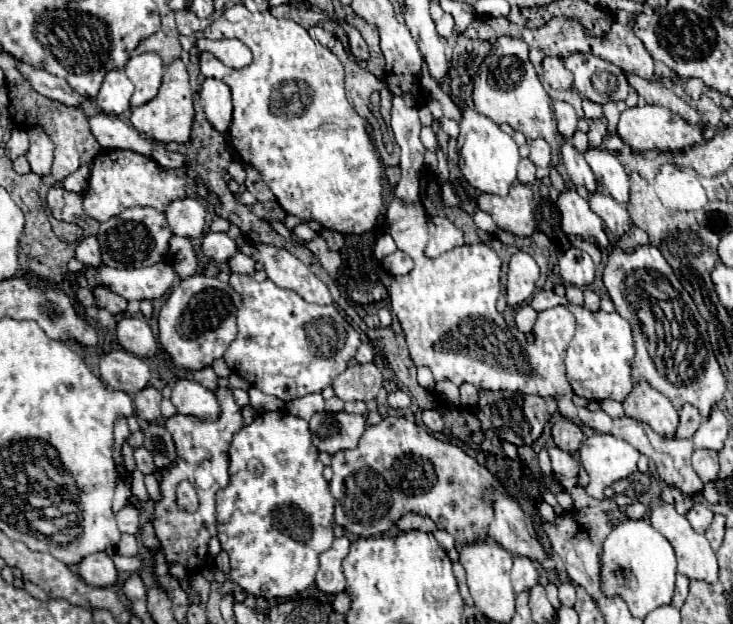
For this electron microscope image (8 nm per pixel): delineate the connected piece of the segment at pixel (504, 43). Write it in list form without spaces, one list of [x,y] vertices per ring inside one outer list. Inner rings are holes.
[[[496,38],[490,54],[480,64],[474,76],[474,104],[476,110],[496,124],[508,124],[520,130],[528,140],[544,138],[548,144],[556,144],[558,130],[554,120],[554,100],[544,90],[538,74],[528,58],[528,46],[520,38]]]

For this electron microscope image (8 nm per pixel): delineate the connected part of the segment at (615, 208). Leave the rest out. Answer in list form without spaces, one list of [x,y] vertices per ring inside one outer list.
[[[592,192],[588,194],[588,204],[592,208],[592,212],[596,212],[604,224],[608,226],[608,230],[618,238],[624,232],[630,230],[630,218],[628,218],[628,210],[626,204],[616,202],[610,196],[604,196],[600,192]]]

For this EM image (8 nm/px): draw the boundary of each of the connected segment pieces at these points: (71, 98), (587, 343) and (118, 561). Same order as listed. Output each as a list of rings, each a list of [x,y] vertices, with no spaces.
[[[18,62],[18,70],[22,70],[22,74],[26,74],[26,78],[30,78],[30,84],[34,86],[34,90],[38,90],[46,98],[58,100],[58,102],[62,102],[66,106],[74,106],[74,108],[82,106],[86,100],[78,92],[74,92],[64,78],[52,76],[46,70],[34,70],[32,66],[26,66],[24,62]]]
[[[538,290],[530,306],[536,312],[554,308],[554,306],[566,306],[574,316],[576,316],[576,334],[572,338],[565,358],[566,378],[572,386],[572,390],[586,398],[586,400],[624,400],[620,394],[614,394],[614,382],[622,382],[622,366],[628,366],[630,360],[634,358],[634,340],[632,340],[632,330],[630,324],[620,316],[620,314],[606,314],[606,312],[590,312],[582,306],[572,306],[564,296],[554,294],[554,290]]]
[[[114,554],[114,564],[118,566],[120,572],[138,572],[142,566],[144,566],[144,560],[140,556],[134,556],[134,558],[126,558],[126,556],[120,556],[120,554]]]

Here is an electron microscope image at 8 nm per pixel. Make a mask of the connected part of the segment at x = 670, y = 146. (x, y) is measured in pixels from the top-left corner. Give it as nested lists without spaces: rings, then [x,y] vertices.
[[[640,100],[640,104],[636,104],[632,108],[626,108],[620,114],[620,122],[618,122],[618,134],[636,152],[646,152],[646,150],[674,152],[674,150],[682,150],[686,146],[702,144],[704,130],[706,130],[704,124],[690,124],[682,116],[670,112],[668,108],[658,106],[658,104],[648,104],[644,100]]]

